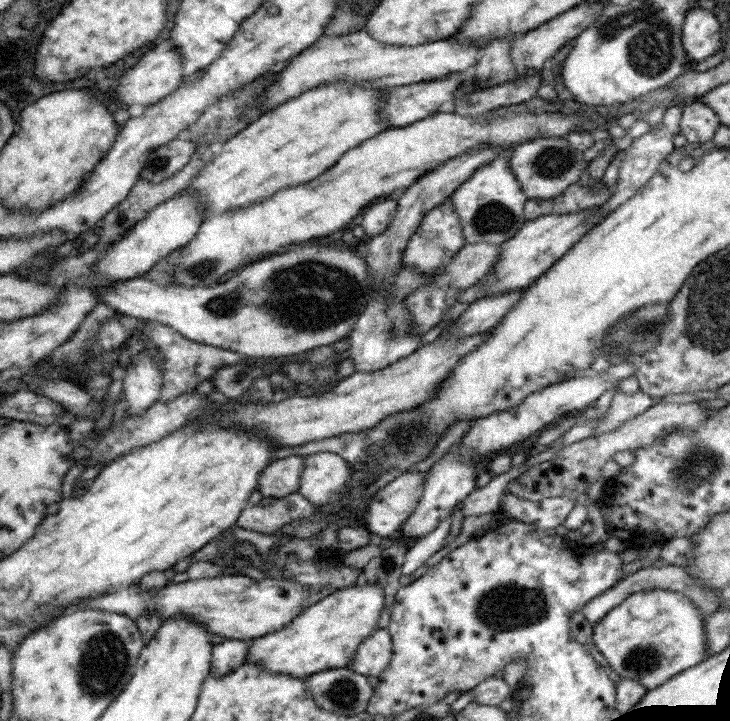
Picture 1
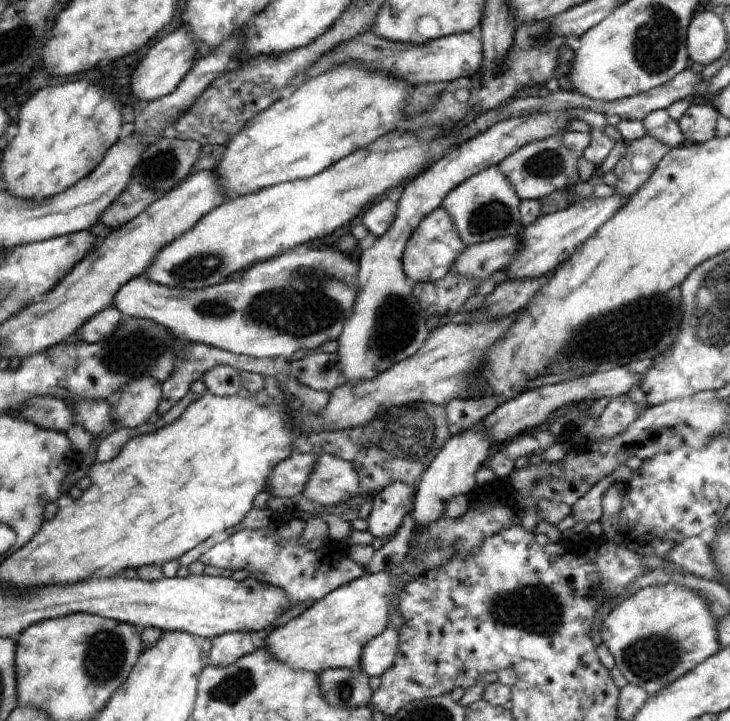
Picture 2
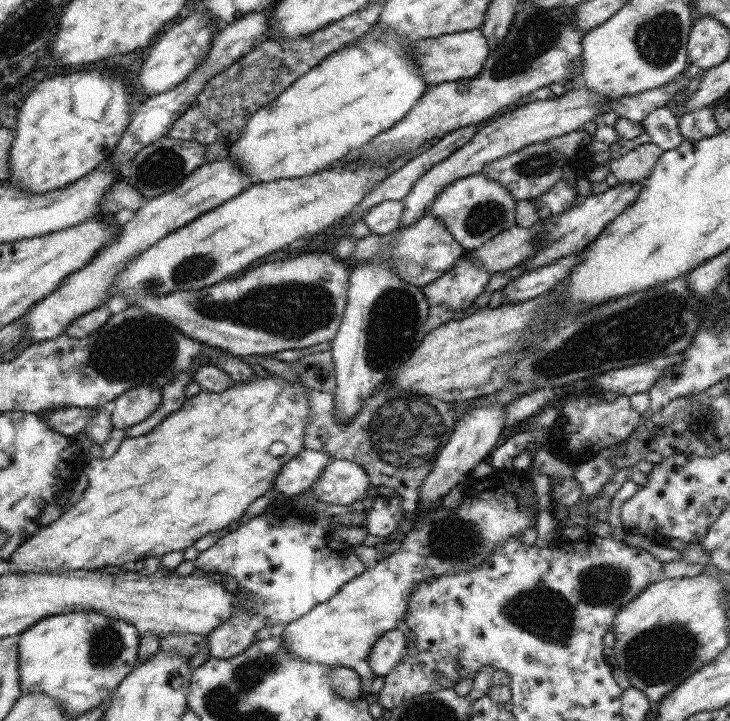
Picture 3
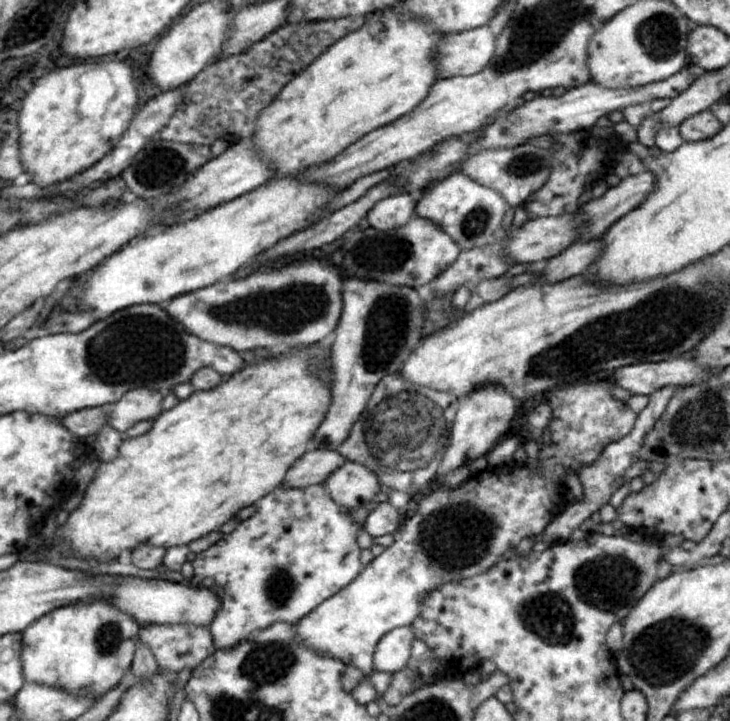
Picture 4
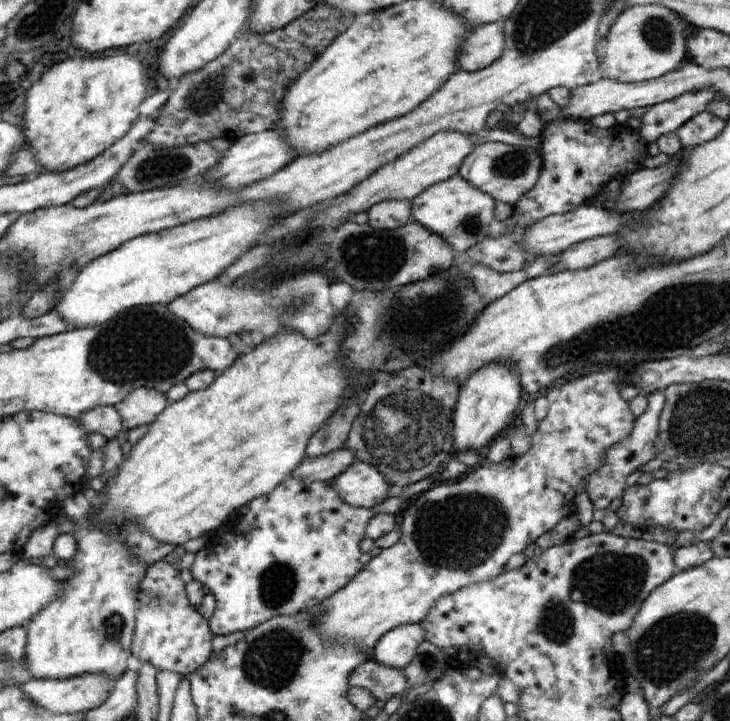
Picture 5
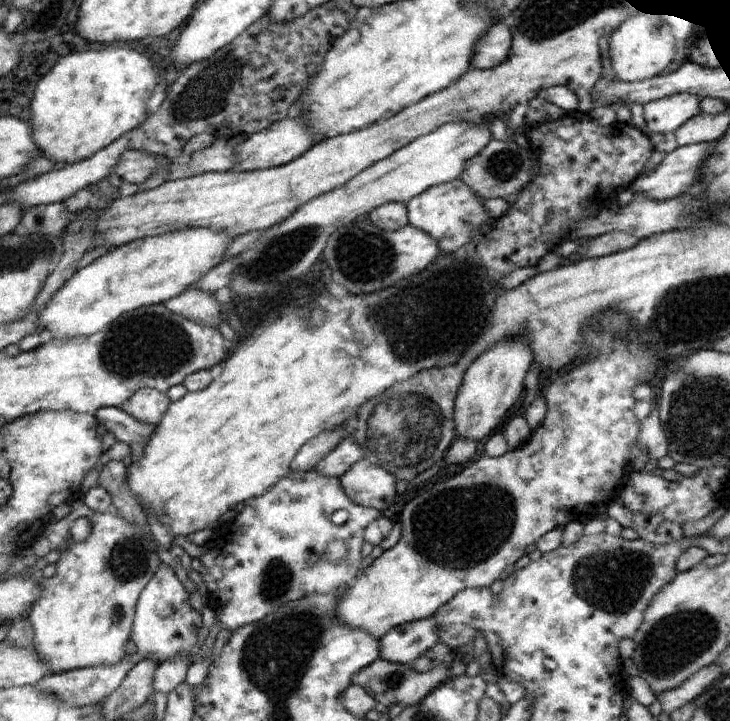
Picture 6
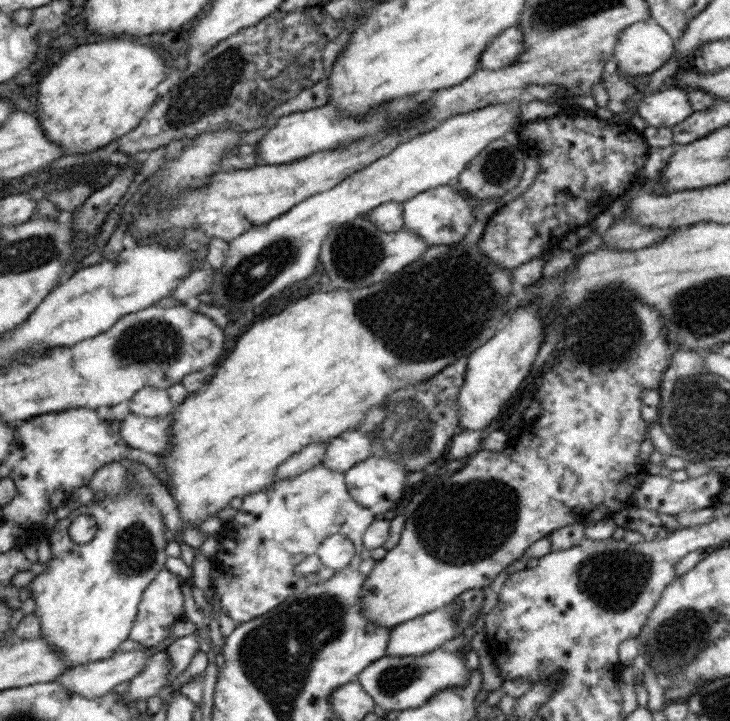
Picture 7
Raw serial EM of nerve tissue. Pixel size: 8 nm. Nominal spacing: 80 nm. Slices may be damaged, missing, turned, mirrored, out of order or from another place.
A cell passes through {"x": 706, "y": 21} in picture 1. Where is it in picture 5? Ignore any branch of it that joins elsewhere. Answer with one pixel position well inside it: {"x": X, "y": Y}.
{"x": 707, "y": 48}

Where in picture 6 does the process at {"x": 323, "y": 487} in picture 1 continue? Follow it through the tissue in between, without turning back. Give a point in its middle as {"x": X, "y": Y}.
{"x": 368, "y": 484}

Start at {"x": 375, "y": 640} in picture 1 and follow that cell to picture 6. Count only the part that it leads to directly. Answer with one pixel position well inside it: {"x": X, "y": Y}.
{"x": 405, "y": 643}

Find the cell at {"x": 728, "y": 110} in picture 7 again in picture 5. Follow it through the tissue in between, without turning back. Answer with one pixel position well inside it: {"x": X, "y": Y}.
{"x": 704, "y": 128}

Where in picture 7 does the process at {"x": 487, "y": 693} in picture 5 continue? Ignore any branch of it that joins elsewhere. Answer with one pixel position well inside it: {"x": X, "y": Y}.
{"x": 450, "y": 713}

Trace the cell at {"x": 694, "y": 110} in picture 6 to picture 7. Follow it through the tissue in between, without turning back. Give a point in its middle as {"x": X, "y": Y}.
{"x": 665, "y": 110}

